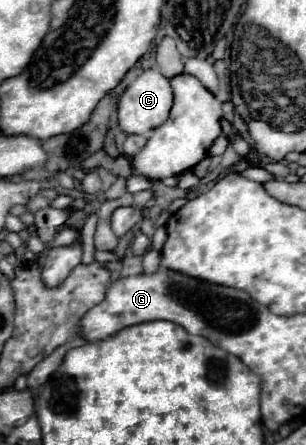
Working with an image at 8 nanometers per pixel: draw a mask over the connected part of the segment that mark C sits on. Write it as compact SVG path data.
M146 69L128 89L122 93L118 101L118 125L128 135L144 135L168 119L172 107L172 87L170 81L158 69Z

